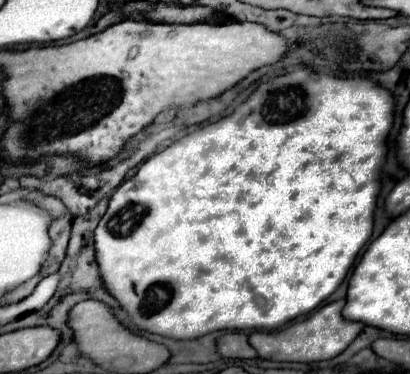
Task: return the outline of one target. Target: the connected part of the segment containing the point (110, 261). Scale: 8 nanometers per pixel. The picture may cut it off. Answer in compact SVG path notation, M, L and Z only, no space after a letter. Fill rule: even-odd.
M296 68L260 84L258 90L234 110L234 114L218 122L202 124L192 134L148 158L134 178L118 186L108 202L106 214L94 230L96 264L104 288L126 310L136 328L174 340L194 340L216 330L276 330L298 316L312 312L342 284L358 250L372 234L372 216L380 192L378 178L386 156L386 136L392 128L392 110L394 98L368 78L342 80Z

